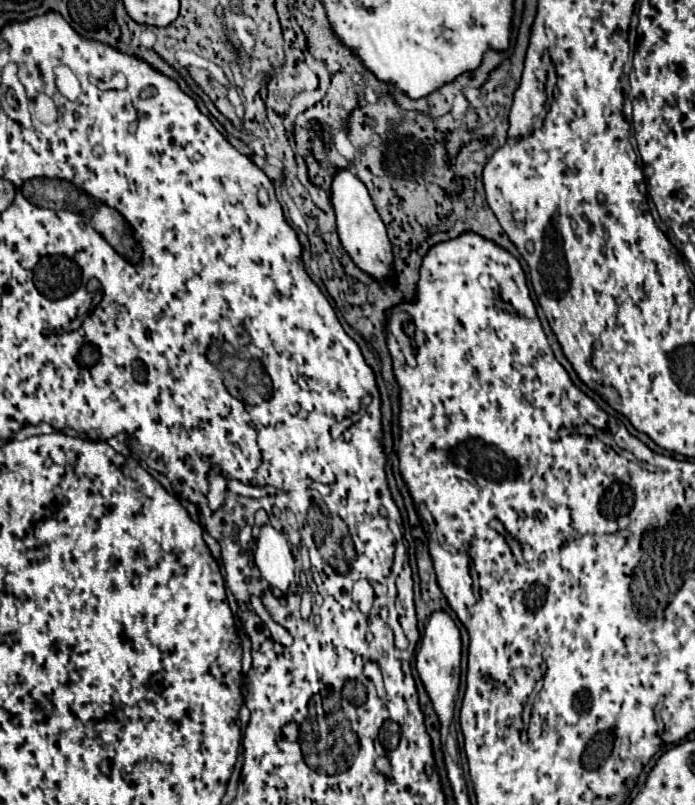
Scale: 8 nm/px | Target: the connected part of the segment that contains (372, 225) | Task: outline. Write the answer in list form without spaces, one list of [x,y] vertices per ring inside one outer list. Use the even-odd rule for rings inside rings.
[[[346,168],[336,170],[334,180],[332,180],[330,198],[332,198],[334,212],[336,212],[336,230],[338,230],[340,242],[344,246],[344,250],[350,254],[350,258],[354,260],[354,264],[360,270],[374,276],[376,280],[392,278],[392,246],[386,236],[384,222],[380,220],[380,216],[372,204],[372,198],[368,194],[366,186],[360,182],[360,178]]]

